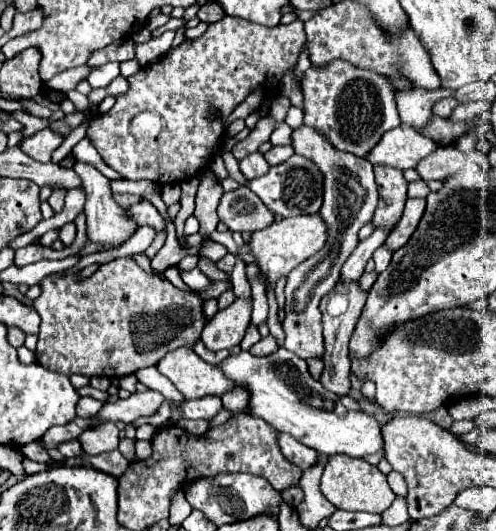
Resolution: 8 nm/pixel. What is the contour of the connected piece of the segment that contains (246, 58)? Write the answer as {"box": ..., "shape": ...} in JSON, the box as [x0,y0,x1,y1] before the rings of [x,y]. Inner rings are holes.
{"box":[87,17,305,185],"shape":[[[223,17],[221,21],[209,25],[207,31],[205,31],[199,39],[181,43],[181,45],[175,47],[171,53],[167,53],[161,61],[157,61],[157,63],[153,63],[153,65],[147,65],[147,67],[141,67],[135,75],[131,75],[131,77],[129,77],[129,91],[117,97],[117,101],[115,101],[115,105],[111,107],[109,113],[97,115],[97,117],[93,119],[93,123],[91,123],[89,129],[87,129],[87,137],[91,139],[91,143],[95,145],[95,149],[99,151],[101,159],[103,159],[111,169],[115,169],[117,173],[121,173],[125,179],[133,179],[133,181],[137,181],[137,179],[149,179],[149,181],[159,183],[159,185],[165,185],[165,183],[181,183],[181,181],[185,181],[185,179],[189,179],[189,177],[195,177],[195,175],[199,173],[199,169],[207,167],[209,159],[213,157],[213,155],[211,155],[213,145],[217,143],[217,139],[223,137],[223,121],[233,113],[233,109],[235,109],[239,103],[245,101],[247,95],[251,95],[251,93],[257,91],[257,89],[263,91],[265,95],[269,95],[269,99],[273,99],[273,97],[279,95],[281,79],[283,79],[283,75],[285,75],[289,69],[293,69],[293,67],[297,65],[297,59],[299,59],[303,47],[305,47],[305,33],[303,33],[303,21],[299,21],[299,19],[293,21],[291,25],[277,25],[277,27],[267,29],[267,27],[255,25],[255,23],[251,23],[251,21],[247,21],[247,19],[241,19],[241,17]],[[143,111],[153,111],[153,113],[161,115],[163,121],[165,121],[165,129],[163,129],[155,139],[137,139],[137,137],[131,133],[131,121],[133,121],[133,117],[139,115],[139,113],[143,113]]]}

